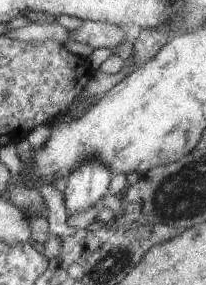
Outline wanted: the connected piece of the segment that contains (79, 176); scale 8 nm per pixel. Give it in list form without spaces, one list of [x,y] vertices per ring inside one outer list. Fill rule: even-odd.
[[[87,159],[77,165],[61,187],[69,215],[99,207],[101,199],[109,193],[113,176],[111,169],[99,159]]]

